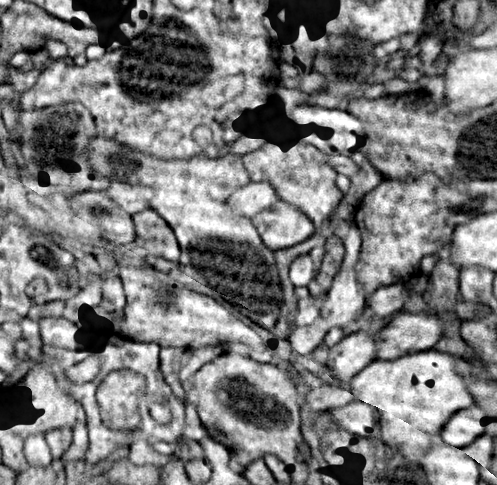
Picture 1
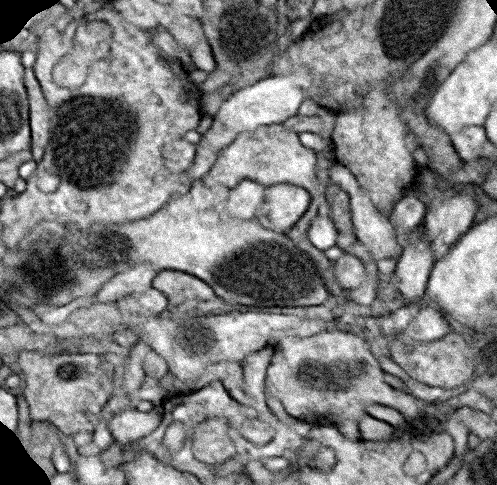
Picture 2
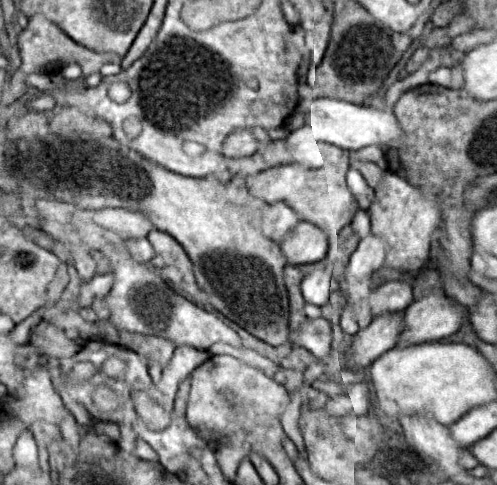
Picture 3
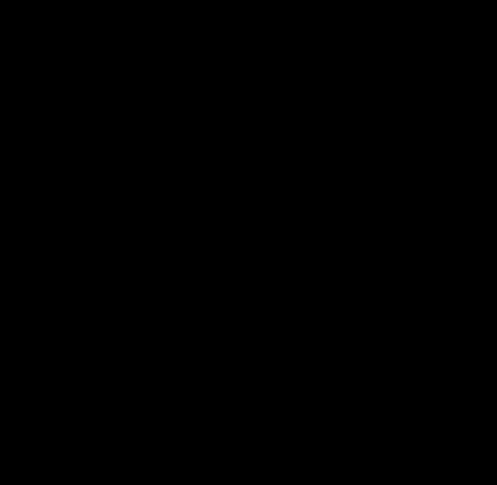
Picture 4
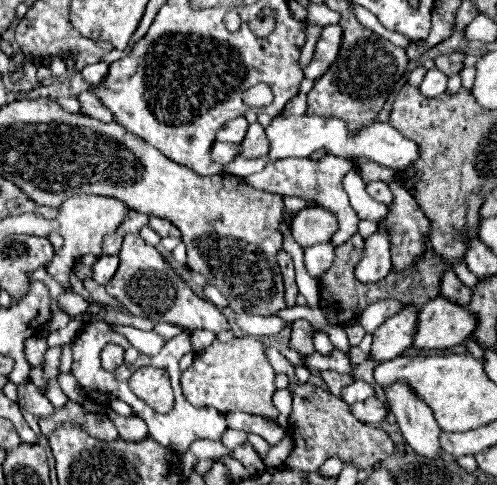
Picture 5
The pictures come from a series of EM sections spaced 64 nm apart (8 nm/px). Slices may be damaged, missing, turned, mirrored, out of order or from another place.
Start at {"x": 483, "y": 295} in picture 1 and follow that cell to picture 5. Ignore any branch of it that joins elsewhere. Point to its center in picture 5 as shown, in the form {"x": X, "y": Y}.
{"x": 481, "y": 263}

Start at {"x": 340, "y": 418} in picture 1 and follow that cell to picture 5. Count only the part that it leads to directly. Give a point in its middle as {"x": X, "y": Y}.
{"x": 372, "y": 412}

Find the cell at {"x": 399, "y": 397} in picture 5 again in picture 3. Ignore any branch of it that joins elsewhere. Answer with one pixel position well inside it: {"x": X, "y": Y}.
{"x": 429, "y": 438}

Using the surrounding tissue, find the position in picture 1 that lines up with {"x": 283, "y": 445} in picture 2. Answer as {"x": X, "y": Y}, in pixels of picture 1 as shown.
{"x": 175, "y": 436}

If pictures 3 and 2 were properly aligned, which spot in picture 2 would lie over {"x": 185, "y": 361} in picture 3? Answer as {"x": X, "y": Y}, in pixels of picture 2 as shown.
{"x": 254, "y": 367}

